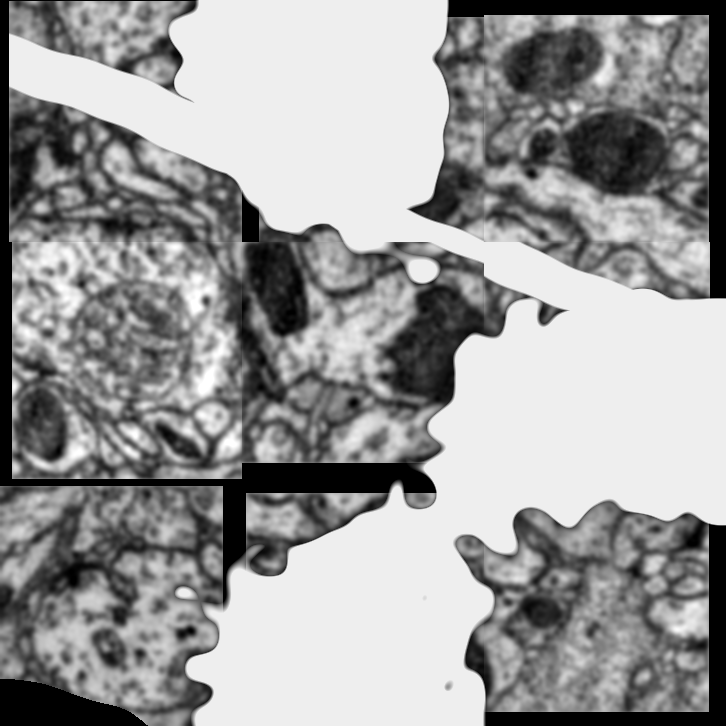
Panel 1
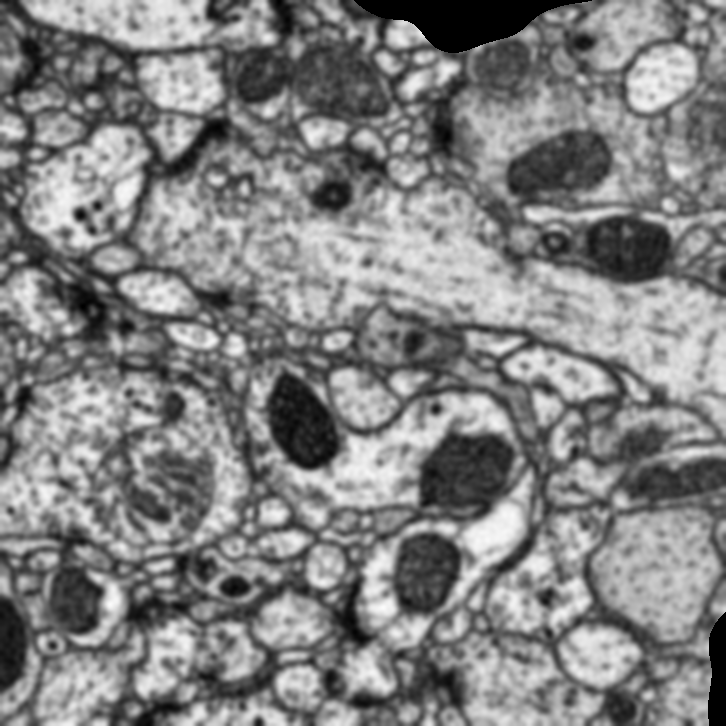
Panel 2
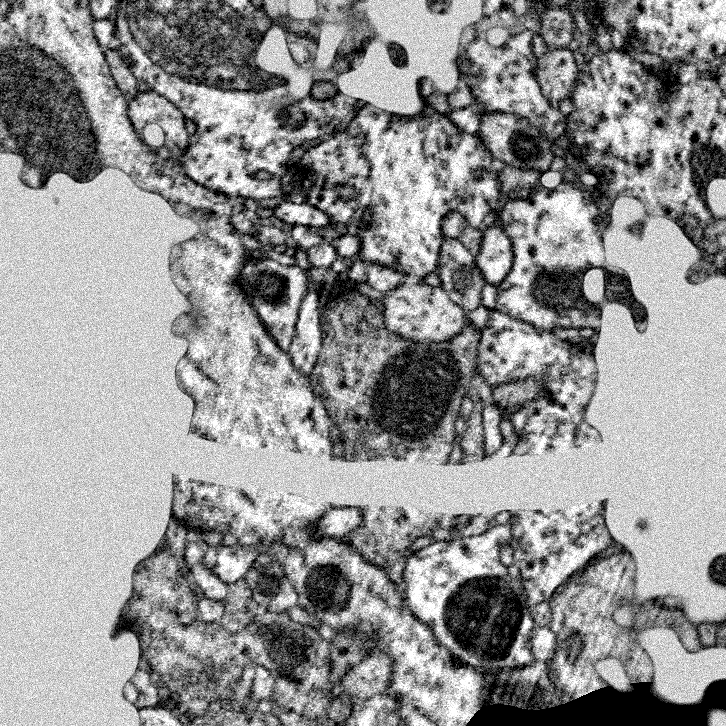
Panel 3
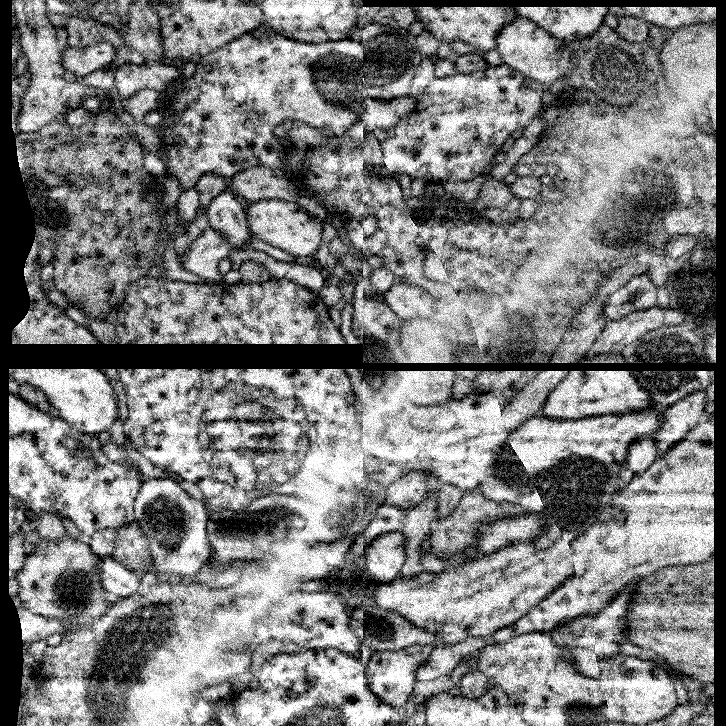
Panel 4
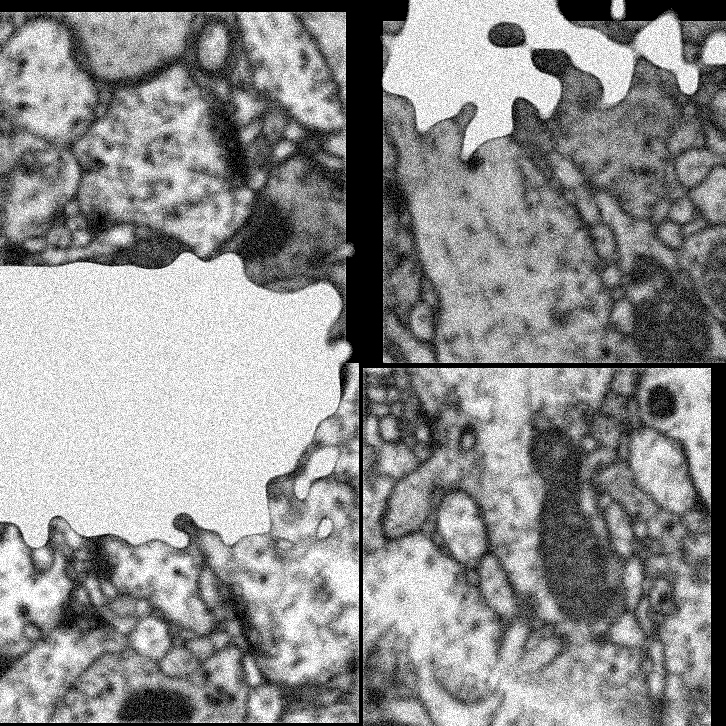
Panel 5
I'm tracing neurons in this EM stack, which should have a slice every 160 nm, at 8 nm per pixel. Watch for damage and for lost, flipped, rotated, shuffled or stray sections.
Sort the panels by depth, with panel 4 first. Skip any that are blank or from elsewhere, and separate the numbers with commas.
4, 1, 2, 5, 3

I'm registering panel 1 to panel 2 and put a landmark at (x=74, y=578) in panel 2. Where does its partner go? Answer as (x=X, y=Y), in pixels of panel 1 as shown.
(x=46, y=411)

